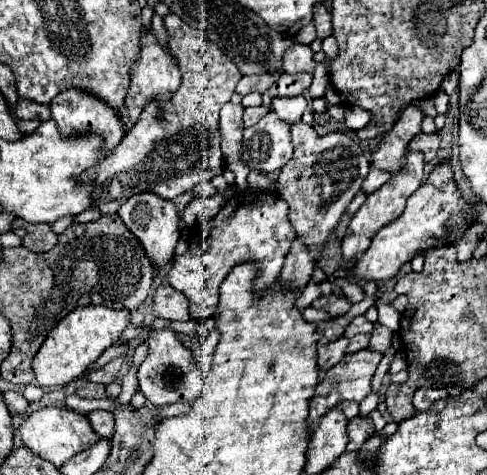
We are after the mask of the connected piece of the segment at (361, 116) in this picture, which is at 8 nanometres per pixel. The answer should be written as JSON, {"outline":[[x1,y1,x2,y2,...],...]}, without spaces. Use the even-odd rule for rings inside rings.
{"outline":[[346,109,346,125,352,131,358,131,370,123,372,115,366,109]]}

